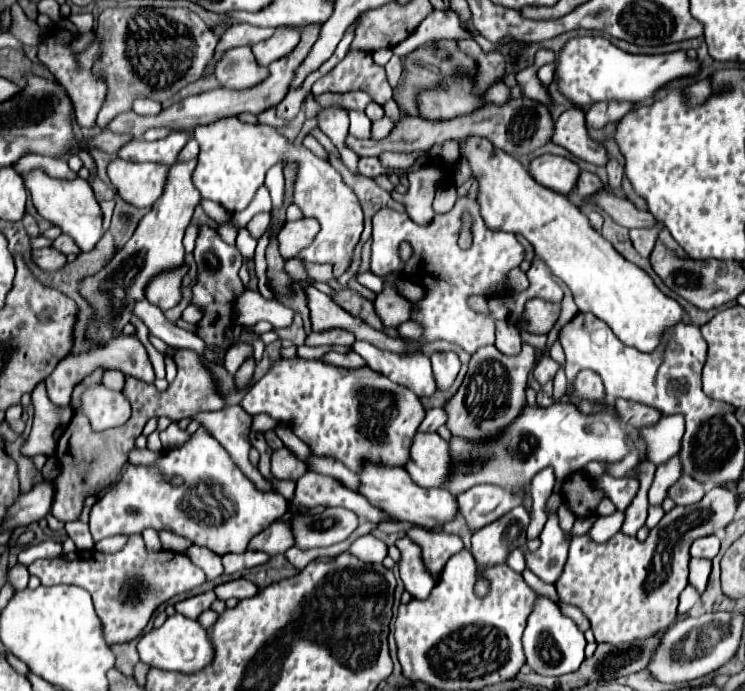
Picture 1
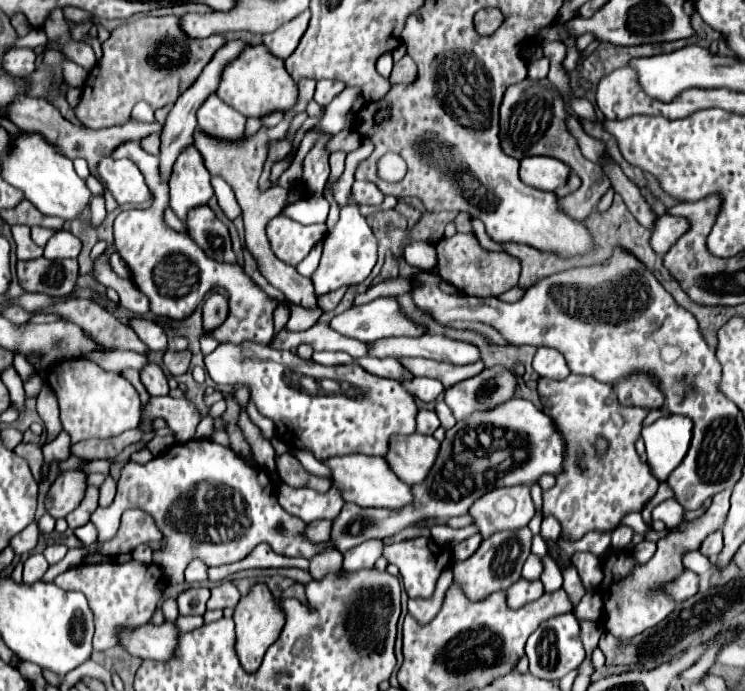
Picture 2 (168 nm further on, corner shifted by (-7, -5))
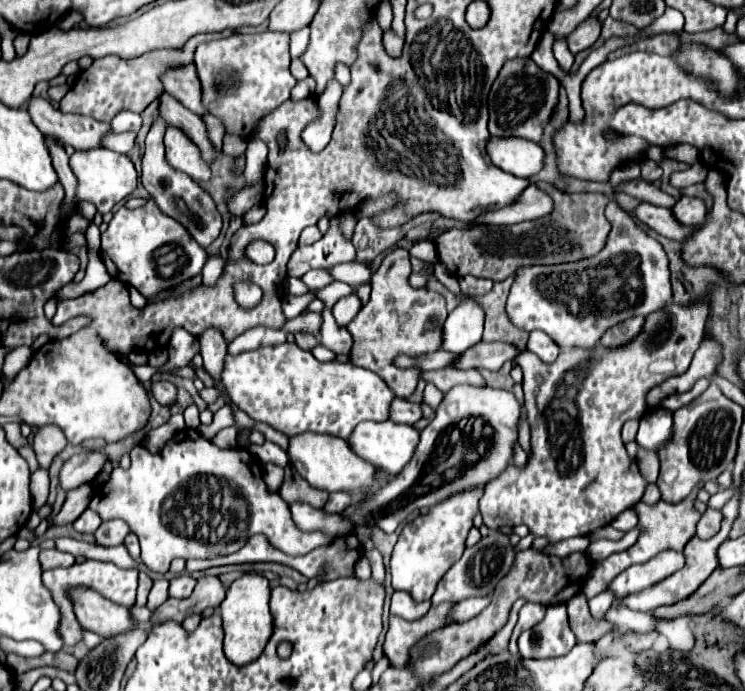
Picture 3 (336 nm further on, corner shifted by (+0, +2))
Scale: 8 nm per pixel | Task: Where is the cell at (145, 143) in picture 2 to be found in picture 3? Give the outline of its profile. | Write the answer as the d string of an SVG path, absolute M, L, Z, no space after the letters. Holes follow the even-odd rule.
M124 132L124 134L112 134L112 136L106 136L104 140L104 148L110 148L110 150L116 150L116 152L122 152L122 154L128 154L136 144L136 134L134 132Z

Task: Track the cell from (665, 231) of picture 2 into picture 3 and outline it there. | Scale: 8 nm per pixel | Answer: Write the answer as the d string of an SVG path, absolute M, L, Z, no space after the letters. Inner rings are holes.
M682 196L672 208L674 218L680 220L682 226L700 226L704 222L704 212L706 212L706 204L690 196Z

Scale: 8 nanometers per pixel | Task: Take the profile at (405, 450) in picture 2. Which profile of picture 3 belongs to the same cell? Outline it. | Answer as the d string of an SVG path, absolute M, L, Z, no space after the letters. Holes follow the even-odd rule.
M364 422L356 426L356 432L352 432L352 440L348 440L364 460L372 460L372 464L378 464L378 468L384 468L390 476L396 476L402 472L402 468L412 460L418 442L420 432L414 426L396 424L396 422Z

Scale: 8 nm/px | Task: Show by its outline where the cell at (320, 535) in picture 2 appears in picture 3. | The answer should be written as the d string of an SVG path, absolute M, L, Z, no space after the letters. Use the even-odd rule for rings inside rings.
M332 492L326 506L324 506L324 512L326 514L338 514L344 508L348 508L350 504L352 504L352 496L348 496L346 492Z

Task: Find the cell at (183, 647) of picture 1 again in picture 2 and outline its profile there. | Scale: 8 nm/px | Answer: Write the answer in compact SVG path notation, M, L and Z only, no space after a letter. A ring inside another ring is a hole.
M165 621L163 625L145 623L143 627L135 627L131 631L123 627L123 631L119 631L119 645L133 657L167 661L173 657L177 635L179 631L169 621Z

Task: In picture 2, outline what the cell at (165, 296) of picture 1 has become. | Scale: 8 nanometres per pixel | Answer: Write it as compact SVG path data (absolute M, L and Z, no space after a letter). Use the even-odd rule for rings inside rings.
M123 143L111 153L113 159L131 159L143 171L147 185L153 193L153 204L149 209L129 209L115 219L115 247L121 259L127 263L133 285L147 295L151 301L151 313L181 321L187 313L193 313L197 303L203 301L205 293L213 287L223 287L231 299L231 315L241 315L241 323L225 323L225 335L219 343L243 343L243 339L267 345L273 337L273 311L277 299L269 297L237 263L219 263L209 259L201 247L185 233L177 233L163 221L163 209L169 206L169 187L161 181L159 159L141 149L139 143Z

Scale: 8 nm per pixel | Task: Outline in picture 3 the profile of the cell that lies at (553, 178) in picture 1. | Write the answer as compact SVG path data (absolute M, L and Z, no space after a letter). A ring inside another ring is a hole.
M490 138L488 154L498 168L520 178L530 178L544 168L544 150L530 140Z

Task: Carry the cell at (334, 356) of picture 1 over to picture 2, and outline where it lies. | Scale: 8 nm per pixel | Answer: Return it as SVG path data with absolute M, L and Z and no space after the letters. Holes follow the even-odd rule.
M361 357L361 359L357 359L357 363L359 363L365 371L369 371L369 373L373 373L373 375L387 377L387 379L395 379L395 381L399 381L399 383L403 383L403 381L407 381L407 379L413 379L411 371L407 371L397 359L391 359L391 357L387 357L387 359Z

